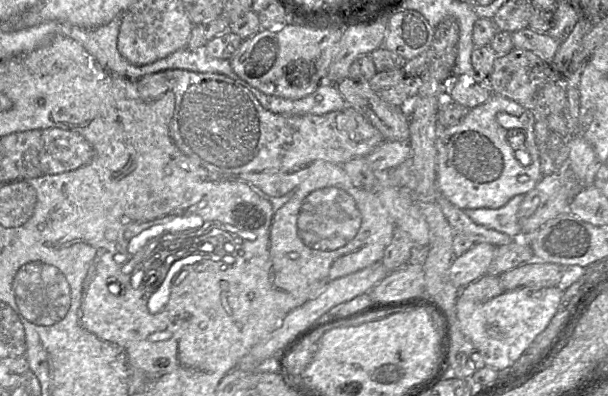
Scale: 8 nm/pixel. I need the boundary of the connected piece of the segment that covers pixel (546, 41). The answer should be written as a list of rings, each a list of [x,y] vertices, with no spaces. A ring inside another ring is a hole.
[[[529,27],[516,31],[511,36],[514,48],[534,52],[550,65],[561,44],[547,33],[538,33]]]

